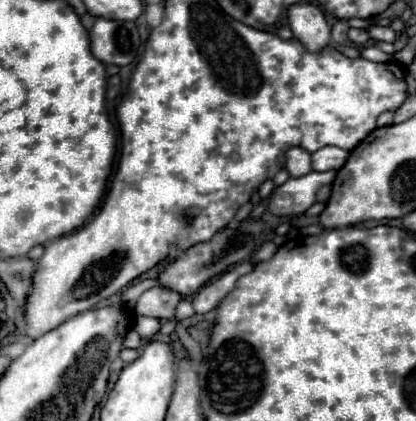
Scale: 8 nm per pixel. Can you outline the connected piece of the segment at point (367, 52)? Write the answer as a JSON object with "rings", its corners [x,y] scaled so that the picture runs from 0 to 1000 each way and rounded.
{"rings":[[[877,107],[873,116],[868,116],[868,135],[873,140],[887,140],[887,145],[901,145],[901,150],[930,150],[930,145],[940,145],[940,131],[930,131],[930,126],[921,126],[911,112],[901,112],[901,107]]]}

